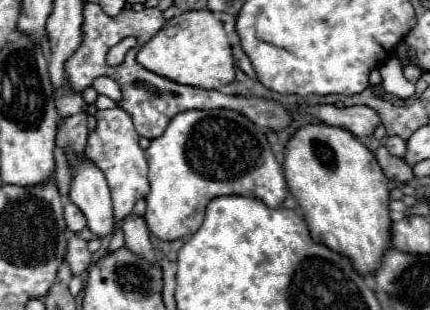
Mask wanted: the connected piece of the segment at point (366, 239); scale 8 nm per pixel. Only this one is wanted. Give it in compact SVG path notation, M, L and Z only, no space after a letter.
M305 125L287 143L283 171L291 195L303 209L303 219L309 225L313 241L325 243L331 251L347 257L359 275L373 275L381 267L385 251L391 247L391 219L389 219L389 189L375 155L349 131L329 125Z

